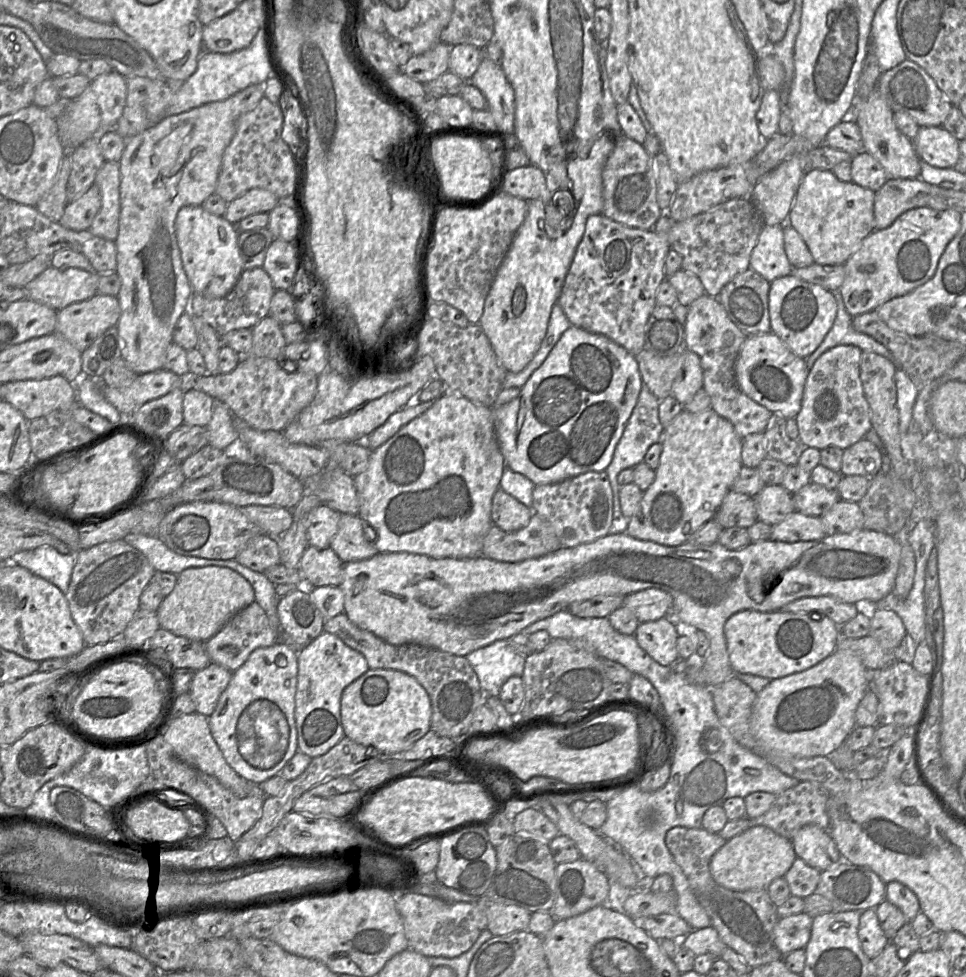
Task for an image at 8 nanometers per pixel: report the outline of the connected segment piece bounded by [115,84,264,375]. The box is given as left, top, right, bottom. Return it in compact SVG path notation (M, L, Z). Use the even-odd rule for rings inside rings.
M264 84L251 85L242 91L234 94L226 100L216 101L193 108L187 112L169 116L161 120L155 126L145 130L144 132L127 140L126 147L123 151L121 160L119 161L120 169L120 219L119 219L119 234L116 243L116 261L117 268L115 273L120 277L121 288L119 294L116 296L120 306L120 317L117 322L118 334L122 339L121 359L123 359L128 366L139 374L145 374L156 370L164 369L166 360L166 352L168 347L173 343L173 331L175 329L178 319L190 307L190 300L193 295L193 290L188 281L186 273L183 268L181 253L177 243L175 221L179 210L184 206L202 206L203 202L212 194L215 193L216 184L222 163L222 157L225 149L233 139L237 121L239 117L245 113L252 111L264 97Z

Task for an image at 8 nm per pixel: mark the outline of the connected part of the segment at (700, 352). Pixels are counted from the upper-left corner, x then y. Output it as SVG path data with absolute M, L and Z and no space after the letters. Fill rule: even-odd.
M704 294L688 306L684 324L684 347L700 358L703 389L710 397L710 408L730 421L743 439L752 433L764 433L772 412L748 397L739 387L735 363L747 336L733 323L718 297Z

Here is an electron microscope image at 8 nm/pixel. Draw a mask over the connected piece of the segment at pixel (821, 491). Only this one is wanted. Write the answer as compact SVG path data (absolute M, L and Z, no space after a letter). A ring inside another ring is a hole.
M808 483L792 494L795 511L807 516L822 517L840 500L836 489L827 489L822 485Z

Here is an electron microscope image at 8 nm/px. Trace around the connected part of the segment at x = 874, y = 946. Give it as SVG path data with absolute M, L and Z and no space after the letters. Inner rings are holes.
M875 909L861 912L858 938L863 953L870 960L875 959L890 942L880 926Z

